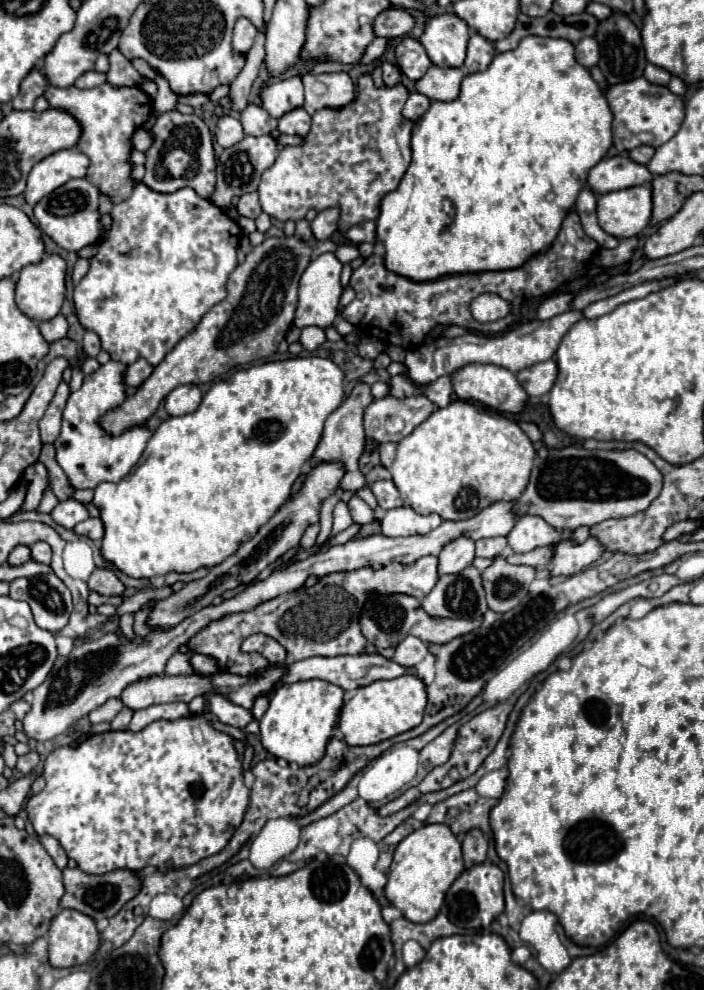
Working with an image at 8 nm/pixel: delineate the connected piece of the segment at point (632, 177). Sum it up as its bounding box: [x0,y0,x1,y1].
[586,156,654,194]

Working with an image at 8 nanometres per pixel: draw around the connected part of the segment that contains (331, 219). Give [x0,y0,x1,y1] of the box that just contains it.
[312,208,338,242]

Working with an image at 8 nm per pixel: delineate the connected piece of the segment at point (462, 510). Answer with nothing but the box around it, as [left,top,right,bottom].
[390,400,534,520]

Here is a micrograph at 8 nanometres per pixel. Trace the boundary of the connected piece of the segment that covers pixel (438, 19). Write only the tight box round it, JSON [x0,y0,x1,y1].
[420,12,470,66]

